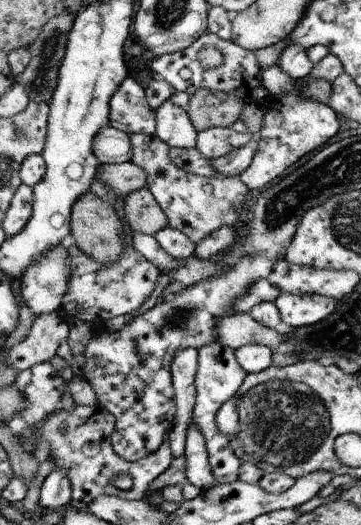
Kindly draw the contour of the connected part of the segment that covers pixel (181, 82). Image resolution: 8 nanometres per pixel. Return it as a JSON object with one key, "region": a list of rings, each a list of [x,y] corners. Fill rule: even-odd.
{"region":[[[205,33],[198,37],[196,41],[185,50],[174,54],[165,54],[164,56],[155,57],[152,59],[152,70],[155,75],[160,75],[164,78],[176,92],[187,93],[190,97],[196,93],[197,89],[210,89],[211,92],[224,92],[239,96],[248,96],[249,92],[256,87],[262,85],[261,75],[263,70],[258,65],[256,55],[251,51],[236,45],[232,40],[224,41],[218,35],[213,33]],[[214,47],[220,50],[222,54],[222,64],[218,67],[205,69],[198,61],[198,52],[202,48]]]}

